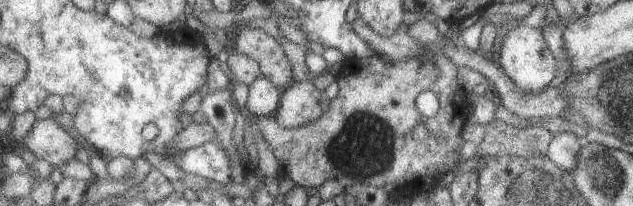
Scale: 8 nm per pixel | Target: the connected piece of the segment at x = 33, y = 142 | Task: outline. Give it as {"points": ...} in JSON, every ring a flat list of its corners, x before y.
{"points":[[50,117,38,119,21,144,55,167,71,162,80,147,78,141]]}

